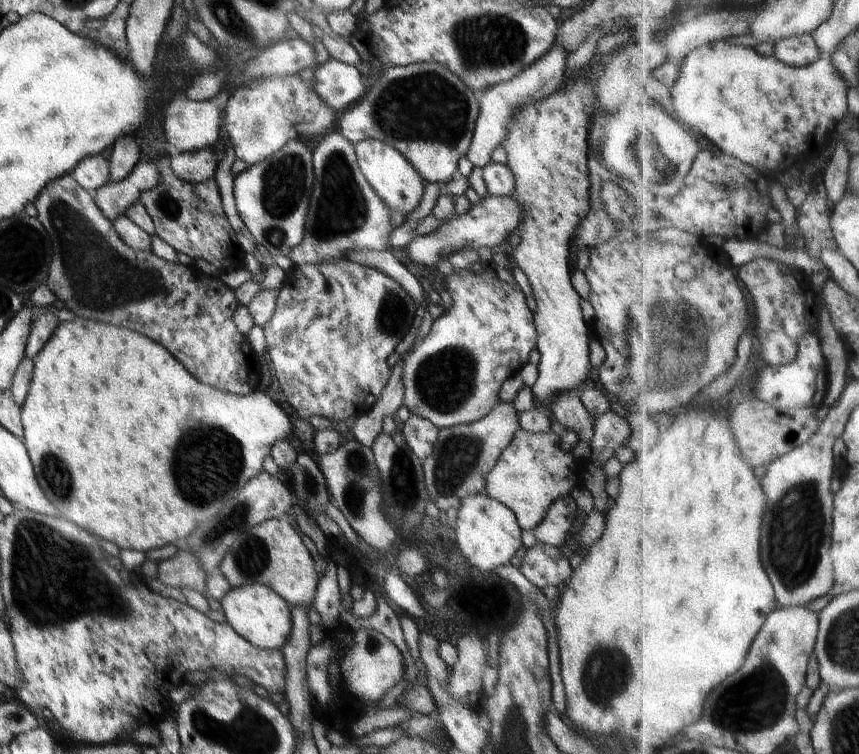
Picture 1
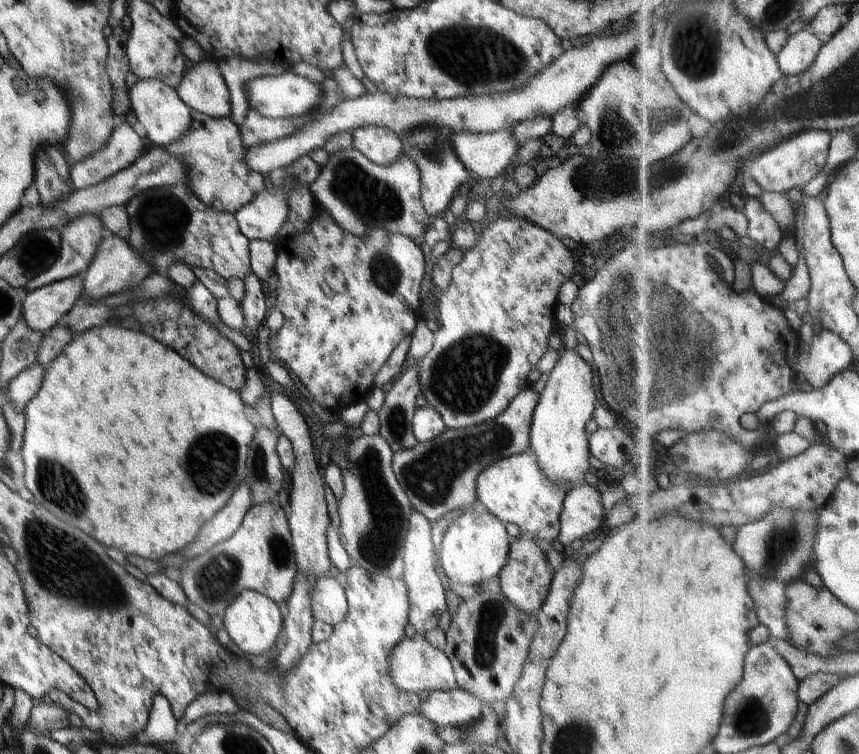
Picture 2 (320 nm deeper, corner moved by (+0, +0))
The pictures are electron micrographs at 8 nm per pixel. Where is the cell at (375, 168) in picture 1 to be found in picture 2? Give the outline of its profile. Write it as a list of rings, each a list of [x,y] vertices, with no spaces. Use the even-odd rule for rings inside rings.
[[[366,125],[351,130],[351,135],[354,141],[352,148],[377,164],[389,165],[404,154],[401,138],[390,129]]]

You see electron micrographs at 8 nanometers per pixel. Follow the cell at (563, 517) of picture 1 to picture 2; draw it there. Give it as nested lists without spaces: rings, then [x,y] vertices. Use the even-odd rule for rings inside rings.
[[[571,487],[563,500],[557,540],[563,545],[571,544],[576,538],[604,529],[604,511],[602,495],[596,487]]]

